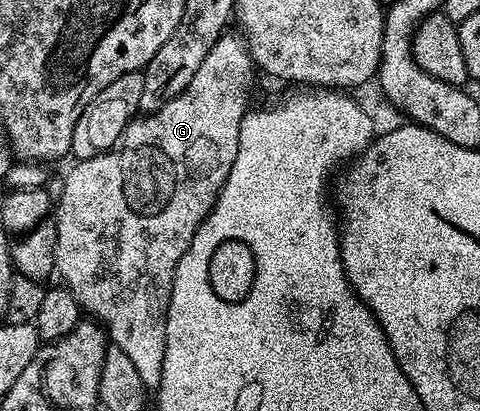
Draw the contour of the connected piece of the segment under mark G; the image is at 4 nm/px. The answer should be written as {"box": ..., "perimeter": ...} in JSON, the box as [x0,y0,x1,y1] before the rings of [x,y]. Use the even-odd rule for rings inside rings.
{"box":[55,32,257,391],"perimeter":[[[225,32],[213,44],[209,56],[205,56],[205,64],[197,68],[197,76],[189,80],[187,91],[178,94],[173,100],[169,100],[155,114],[136,117],[127,123],[125,132],[119,137],[119,145],[114,150],[107,151],[106,154],[98,154],[92,158],[84,158],[76,161],[75,167],[67,174],[67,179],[63,182],[63,191],[57,194],[57,244],[55,245],[55,269],[62,285],[73,292],[73,296],[79,301],[80,311],[87,310],[92,319],[98,322],[107,331],[110,341],[125,356],[129,356],[129,361],[137,368],[137,376],[141,376],[141,384],[147,387],[148,391],[158,391],[161,384],[161,368],[165,364],[165,332],[167,331],[167,313],[171,303],[171,289],[175,279],[175,269],[185,256],[189,244],[193,244],[193,236],[197,228],[209,216],[209,212],[215,206],[217,196],[233,168],[233,160],[237,160],[237,144],[239,143],[239,133],[241,132],[241,120],[249,112],[247,106],[247,93],[251,90],[251,85],[255,82],[257,67],[247,51],[247,43],[238,33]]]}

